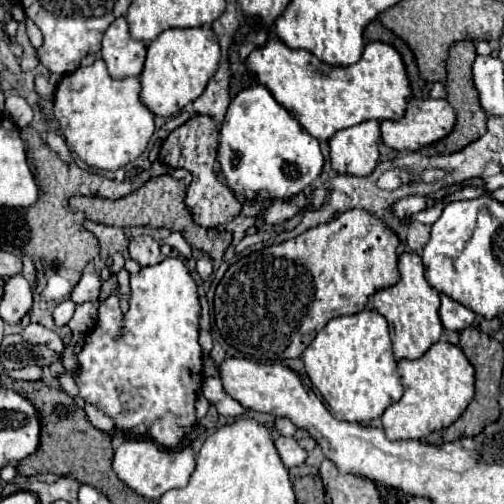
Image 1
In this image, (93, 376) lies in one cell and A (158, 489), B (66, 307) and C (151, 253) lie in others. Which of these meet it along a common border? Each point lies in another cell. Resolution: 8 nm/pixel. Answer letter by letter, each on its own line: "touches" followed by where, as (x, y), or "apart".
A: touches (155, 440)
B: apart
C: touches (154, 263)

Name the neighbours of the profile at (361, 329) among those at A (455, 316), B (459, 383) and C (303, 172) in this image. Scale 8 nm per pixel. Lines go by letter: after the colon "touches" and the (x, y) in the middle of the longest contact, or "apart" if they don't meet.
A: apart
B: touches (402, 389)
C: apart

